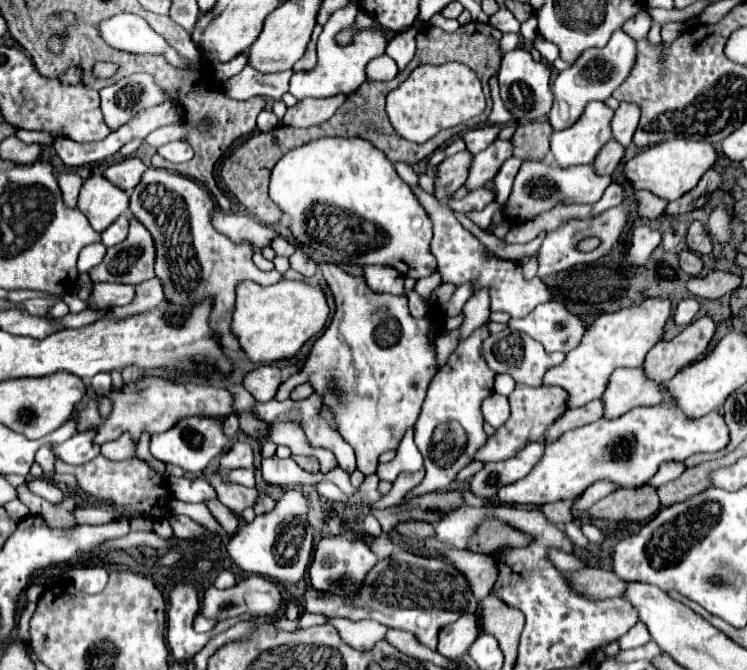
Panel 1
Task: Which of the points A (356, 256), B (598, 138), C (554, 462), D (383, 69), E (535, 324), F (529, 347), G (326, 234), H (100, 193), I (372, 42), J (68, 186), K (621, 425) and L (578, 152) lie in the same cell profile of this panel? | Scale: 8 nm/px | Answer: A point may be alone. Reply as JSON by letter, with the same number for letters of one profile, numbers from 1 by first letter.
{"A":1,"B":2,"C":3,"D":4,"E":5,"F":6,"G":1,"H":7,"I":8,"J":9,"K":3,"L":2}

